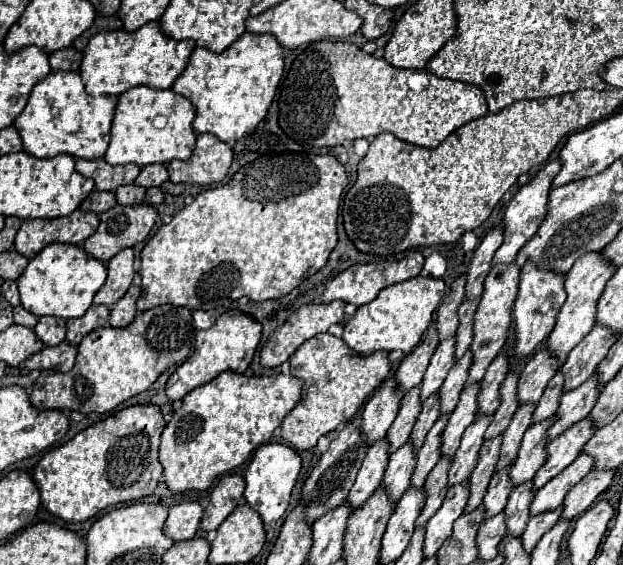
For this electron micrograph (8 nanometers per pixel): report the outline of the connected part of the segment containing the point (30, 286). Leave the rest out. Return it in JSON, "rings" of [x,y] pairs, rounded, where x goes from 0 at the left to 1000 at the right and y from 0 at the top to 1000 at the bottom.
{"rings":[[[80,432],[61,453],[55,453],[39,478],[39,485],[26,496],[35,542],[55,559],[90,559],[90,563],[128,563],[148,542],[151,520],[170,499],[170,471],[148,453],[141,453],[125,435],[109,432]]]}

